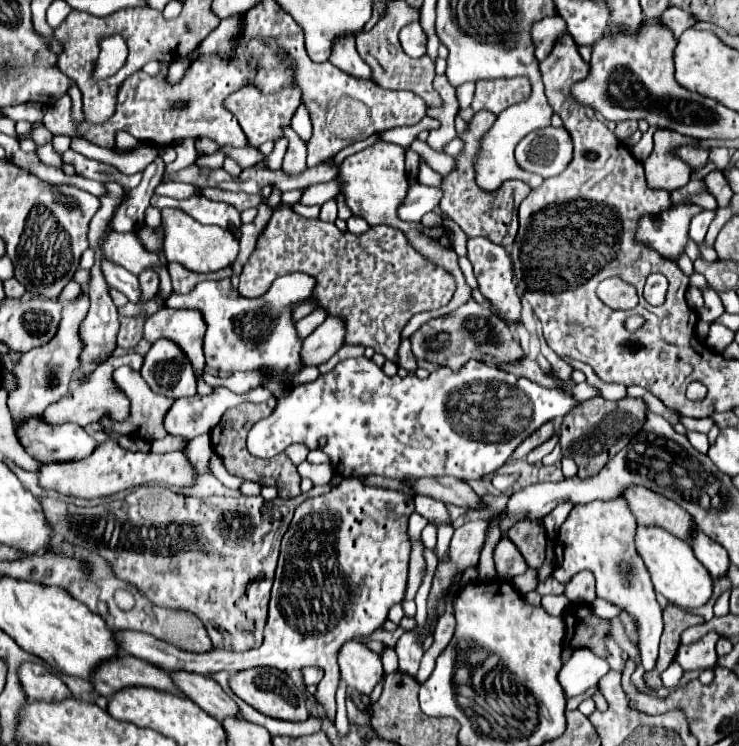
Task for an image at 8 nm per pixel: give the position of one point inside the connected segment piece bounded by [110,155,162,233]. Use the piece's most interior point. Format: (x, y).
(129, 216)

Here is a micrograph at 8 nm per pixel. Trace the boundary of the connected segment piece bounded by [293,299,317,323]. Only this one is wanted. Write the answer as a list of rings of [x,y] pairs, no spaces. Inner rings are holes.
[[[309,299],[306,302],[298,305],[293,313],[294,322],[298,322],[302,317],[305,317],[317,307],[317,302],[315,300]]]

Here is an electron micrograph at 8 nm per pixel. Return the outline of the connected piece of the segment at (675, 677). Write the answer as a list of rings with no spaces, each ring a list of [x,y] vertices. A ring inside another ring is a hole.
[[[673,661],[669,667],[662,672],[660,675],[660,678],[663,682],[663,685],[668,688],[675,688],[680,685],[680,679],[682,679],[682,669],[678,667],[678,663],[676,661]]]

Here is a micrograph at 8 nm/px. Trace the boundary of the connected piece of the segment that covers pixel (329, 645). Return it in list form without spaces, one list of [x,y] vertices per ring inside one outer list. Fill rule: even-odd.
[[[342,479],[338,487],[332,491],[306,499],[294,513],[290,529],[282,539],[276,579],[272,587],[270,599],[270,619],[264,629],[264,643],[258,649],[250,649],[246,653],[214,649],[208,653],[188,653],[170,643],[158,641],[152,635],[142,635],[138,631],[120,631],[116,633],[122,639],[122,651],[140,659],[162,667],[164,671],[190,671],[200,675],[212,675],[216,671],[244,671],[250,667],[276,667],[282,671],[300,669],[306,665],[318,665],[324,669],[324,679],[318,685],[316,697],[326,709],[326,715],[334,719],[336,705],[334,693],[340,681],[338,671],[338,651],[346,641],[356,637],[368,637],[388,619],[388,611],[392,605],[402,603],[408,587],[408,559],[410,559],[410,539],[406,535],[406,523],[410,513],[414,511],[412,497],[368,487],[362,479]],[[324,533],[330,537],[324,549]]]

